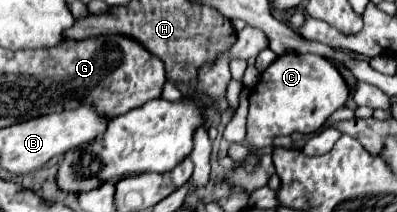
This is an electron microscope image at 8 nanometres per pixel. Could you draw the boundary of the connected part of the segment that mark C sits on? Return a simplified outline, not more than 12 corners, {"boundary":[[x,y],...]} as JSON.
{"boundary":[[288,53],[248,95],[246,143],[314,133],[350,91],[334,61]]}

